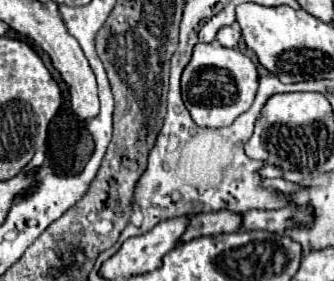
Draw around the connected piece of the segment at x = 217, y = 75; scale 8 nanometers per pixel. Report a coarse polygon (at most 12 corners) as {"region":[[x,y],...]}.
{"region":[[197,43],[181,97],[199,127],[245,113],[257,69],[239,51]]}

